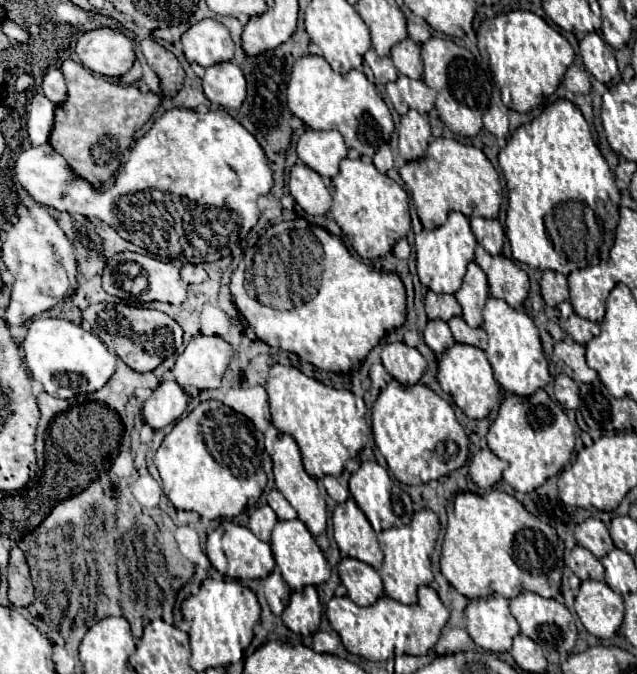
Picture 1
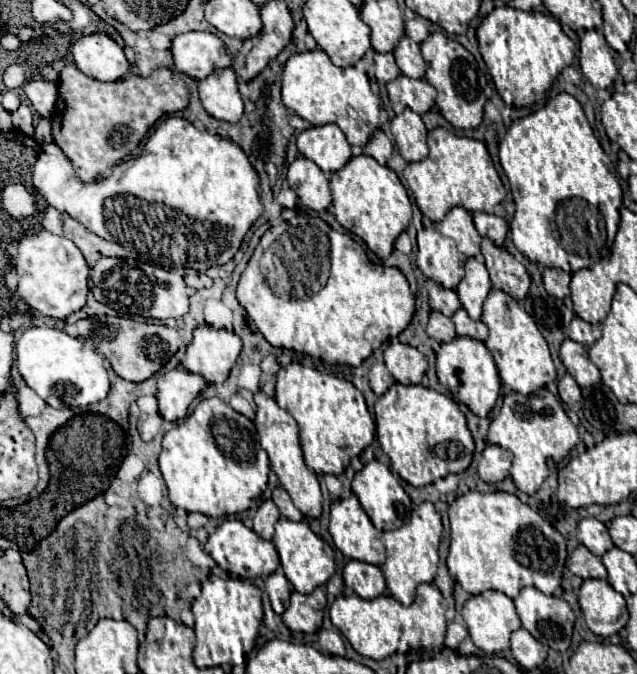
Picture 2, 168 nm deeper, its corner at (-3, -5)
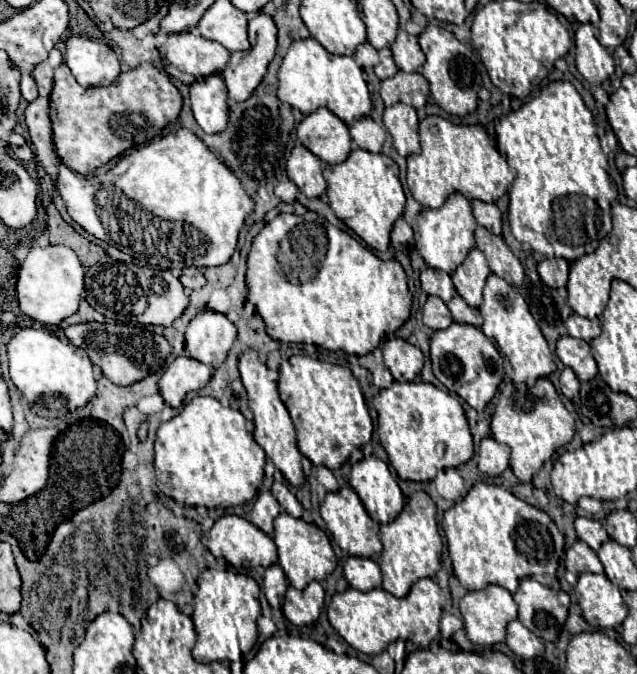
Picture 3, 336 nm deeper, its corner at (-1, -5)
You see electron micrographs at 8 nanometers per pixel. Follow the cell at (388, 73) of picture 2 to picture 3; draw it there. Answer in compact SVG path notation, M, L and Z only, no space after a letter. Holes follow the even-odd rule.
M380 49L380 65L376 65L374 71L380 79L388 79L388 77L394 77L398 73L398 67L392 59L390 49Z

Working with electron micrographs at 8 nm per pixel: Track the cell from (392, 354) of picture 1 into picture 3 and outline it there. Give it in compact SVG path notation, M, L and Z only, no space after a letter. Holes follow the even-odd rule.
M389 336L384 342L382 353L384 365L390 369L394 381L414 381L422 371L422 351L400 337Z

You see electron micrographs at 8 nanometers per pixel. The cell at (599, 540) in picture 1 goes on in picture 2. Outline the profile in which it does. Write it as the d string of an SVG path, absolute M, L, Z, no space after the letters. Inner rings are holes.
M582 519L578 523L578 533L576 533L578 541L588 547L594 555L604 555L606 551L610 551L614 547L612 539L610 539L610 533L606 529L604 523L600 523L598 519Z

